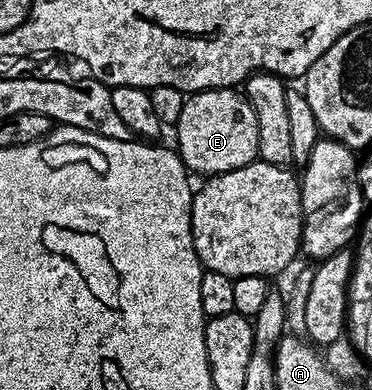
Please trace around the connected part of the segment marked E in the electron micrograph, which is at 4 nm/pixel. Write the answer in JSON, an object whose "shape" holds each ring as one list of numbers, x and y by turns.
{"shape":[[211,88,205,92,191,93,182,106,182,118,174,125,176,144,182,162,189,173,200,175,200,178,217,176,230,170,238,170,251,160,259,157,258,150,258,118,254,118,254,110,250,102,236,88]]}

